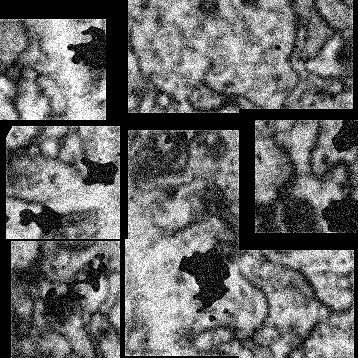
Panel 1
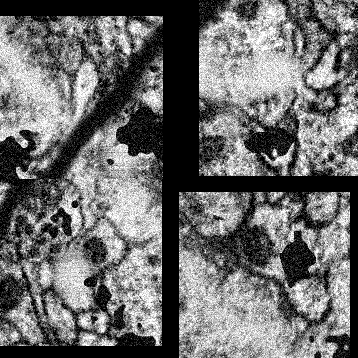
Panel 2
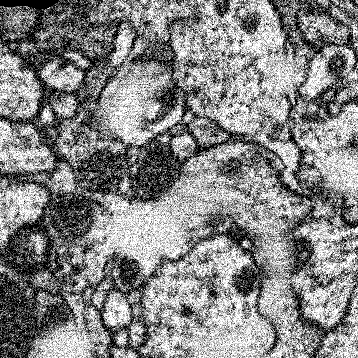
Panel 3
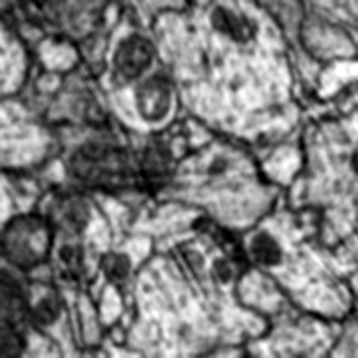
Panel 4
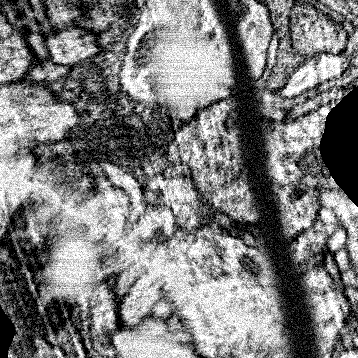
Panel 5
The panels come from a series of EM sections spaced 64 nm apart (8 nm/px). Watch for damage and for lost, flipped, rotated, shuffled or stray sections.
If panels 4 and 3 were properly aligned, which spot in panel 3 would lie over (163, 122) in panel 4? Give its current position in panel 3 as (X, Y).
(166, 124)

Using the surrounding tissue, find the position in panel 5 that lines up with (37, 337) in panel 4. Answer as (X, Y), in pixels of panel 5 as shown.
(45, 347)

